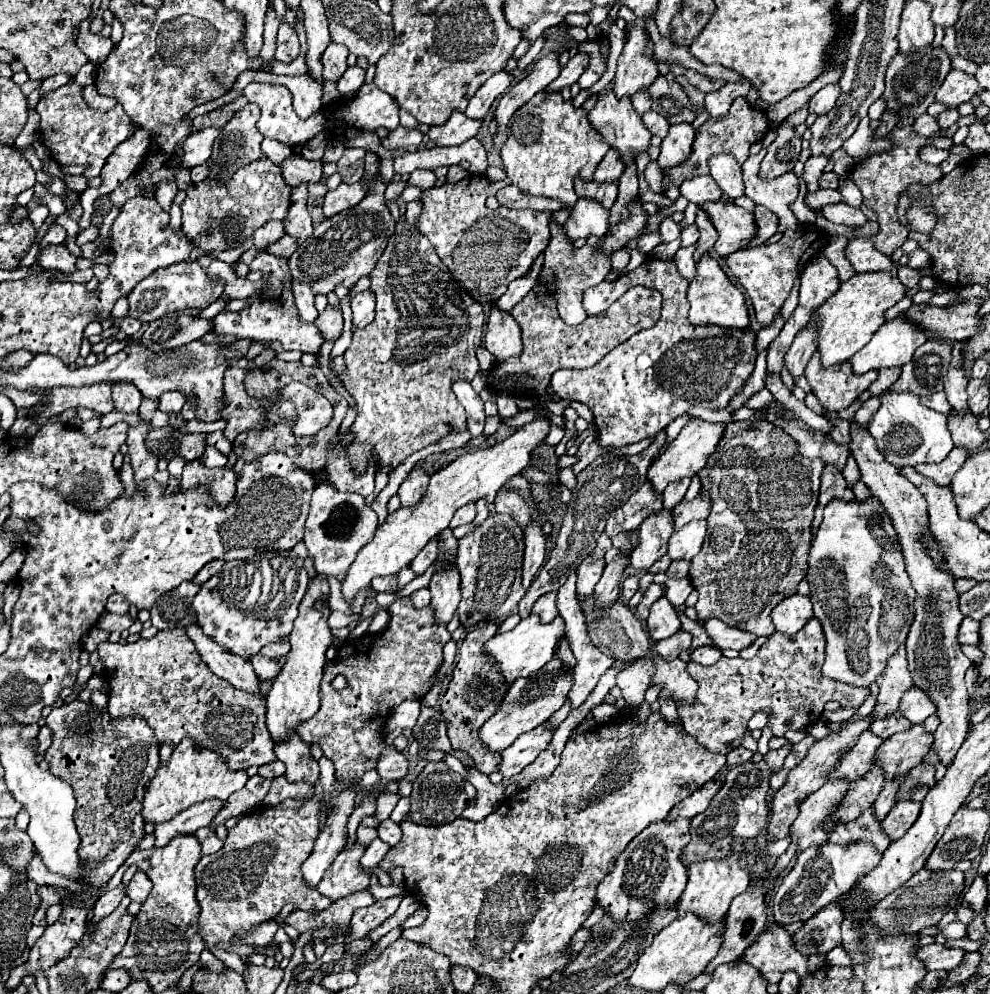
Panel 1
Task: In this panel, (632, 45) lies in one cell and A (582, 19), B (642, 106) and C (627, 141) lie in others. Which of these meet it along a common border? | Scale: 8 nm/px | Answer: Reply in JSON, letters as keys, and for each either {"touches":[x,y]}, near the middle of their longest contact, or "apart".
{"A":"apart","B":{"touches":[638,92]},"C":{"touches":[621,97]}}

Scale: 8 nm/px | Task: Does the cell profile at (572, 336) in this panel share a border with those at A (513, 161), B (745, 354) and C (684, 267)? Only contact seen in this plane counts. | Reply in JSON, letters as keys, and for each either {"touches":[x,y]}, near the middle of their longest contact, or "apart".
{"A":"apart","B":{"touches":[619,343]},"C":"apart"}

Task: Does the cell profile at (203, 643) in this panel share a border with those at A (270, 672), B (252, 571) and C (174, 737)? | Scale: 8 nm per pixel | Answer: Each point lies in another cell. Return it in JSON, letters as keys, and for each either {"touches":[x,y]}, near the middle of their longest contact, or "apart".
{"A":{"touches":[253,669]},"B":{"touches":[220,643]},"C":{"touches":[214,672]}}

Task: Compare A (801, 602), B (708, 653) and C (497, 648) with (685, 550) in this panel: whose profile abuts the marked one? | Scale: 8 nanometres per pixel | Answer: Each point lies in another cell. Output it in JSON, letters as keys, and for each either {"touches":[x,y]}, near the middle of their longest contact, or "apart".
{"A":"apart","B":"apart","C":"apart"}

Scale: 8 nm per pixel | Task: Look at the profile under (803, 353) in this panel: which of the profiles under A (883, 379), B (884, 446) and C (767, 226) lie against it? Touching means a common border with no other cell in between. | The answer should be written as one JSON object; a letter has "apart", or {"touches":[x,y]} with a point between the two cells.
{"A":"apart","B":"apart","C":"apart"}

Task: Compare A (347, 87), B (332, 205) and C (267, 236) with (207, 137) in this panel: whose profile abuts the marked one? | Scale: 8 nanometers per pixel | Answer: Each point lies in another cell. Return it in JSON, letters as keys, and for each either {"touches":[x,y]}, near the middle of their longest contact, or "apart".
{"A":"apart","B":"apart","C":"apart"}

